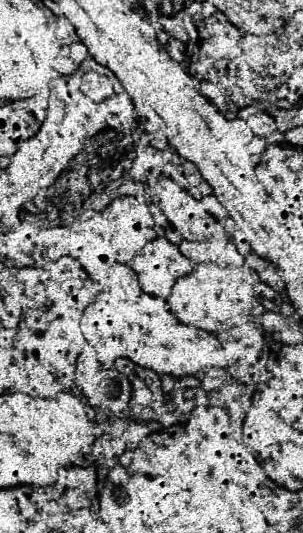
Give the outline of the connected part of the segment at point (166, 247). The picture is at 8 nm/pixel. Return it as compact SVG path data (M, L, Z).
M157 238L157 240L153 240L153 242L147 242L147 244L143 246L143 250L135 254L131 268L137 272L139 282L141 282L141 288L143 288L147 294L167 296L167 294L171 292L173 284L175 284L179 278L191 274L193 264L179 252L179 248L177 248L175 244L171 244L167 238Z

